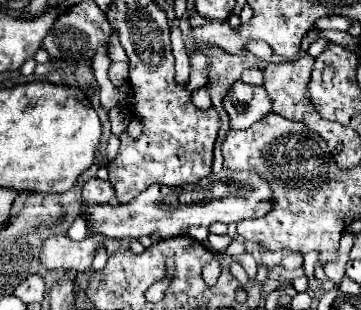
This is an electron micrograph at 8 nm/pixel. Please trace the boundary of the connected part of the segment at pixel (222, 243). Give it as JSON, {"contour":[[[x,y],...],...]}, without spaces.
{"contour":[[[210,234],[210,236],[208,236],[208,242],[210,242],[210,246],[212,246],[216,252],[222,252],[222,250],[226,250],[226,248],[230,246],[232,238],[230,238],[228,234],[224,234],[224,236],[216,236],[216,234]]]}

